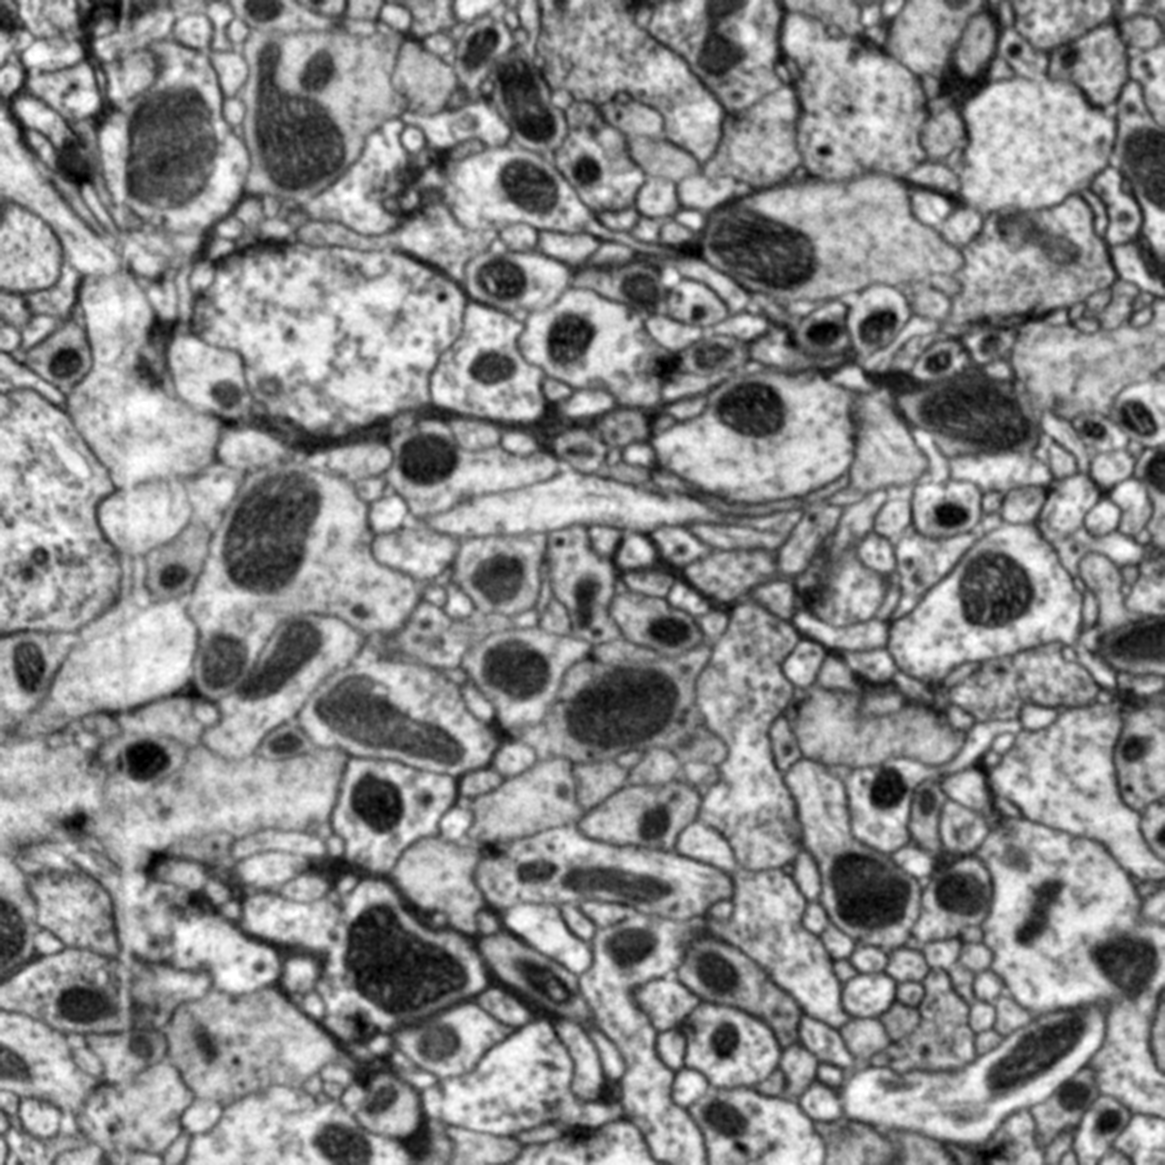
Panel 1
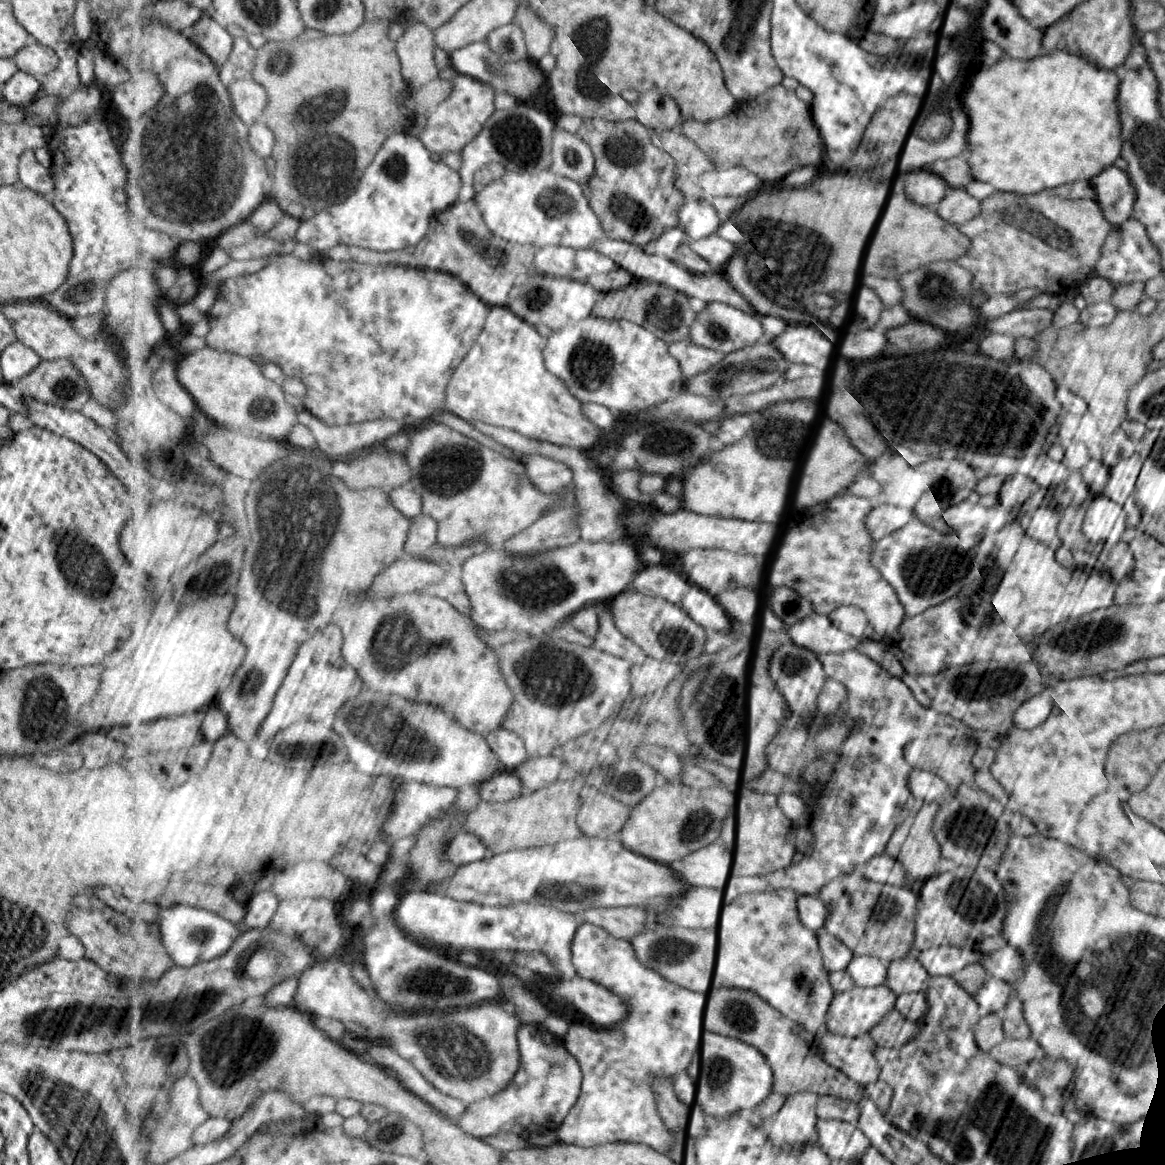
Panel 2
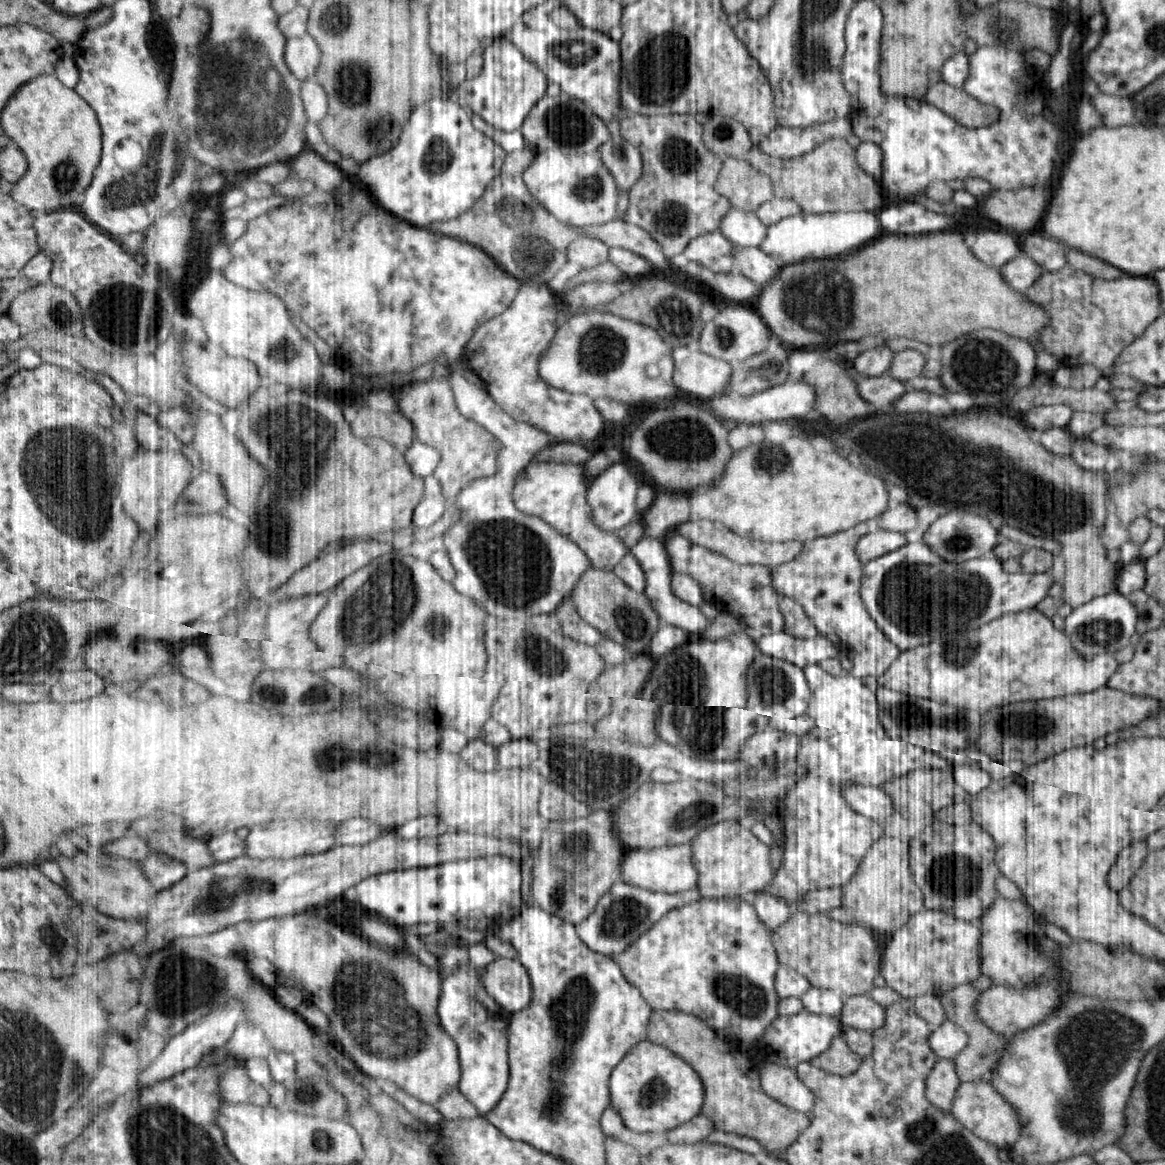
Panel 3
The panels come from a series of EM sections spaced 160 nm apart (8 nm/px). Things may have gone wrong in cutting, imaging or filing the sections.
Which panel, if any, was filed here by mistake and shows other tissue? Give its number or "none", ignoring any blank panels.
none

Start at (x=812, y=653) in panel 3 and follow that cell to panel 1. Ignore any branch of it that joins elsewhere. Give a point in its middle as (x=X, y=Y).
(x=871, y=636)

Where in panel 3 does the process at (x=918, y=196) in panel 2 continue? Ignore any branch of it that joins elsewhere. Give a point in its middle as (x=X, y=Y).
(x=996, y=249)

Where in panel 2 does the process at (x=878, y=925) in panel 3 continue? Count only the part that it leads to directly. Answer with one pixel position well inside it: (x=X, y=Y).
(x=913, y=845)

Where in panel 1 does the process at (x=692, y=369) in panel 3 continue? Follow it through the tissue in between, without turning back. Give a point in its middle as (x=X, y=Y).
(x=664, y=329)

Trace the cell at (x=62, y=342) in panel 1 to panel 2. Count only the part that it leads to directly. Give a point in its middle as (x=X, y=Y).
(x=57, y=382)

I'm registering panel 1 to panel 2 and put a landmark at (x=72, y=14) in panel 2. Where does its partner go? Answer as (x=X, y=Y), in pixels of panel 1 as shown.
(x=63, y=2)

